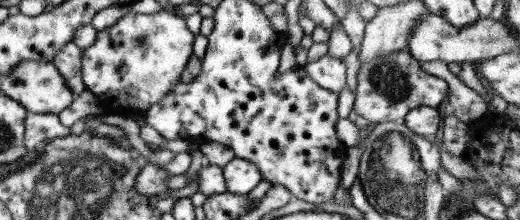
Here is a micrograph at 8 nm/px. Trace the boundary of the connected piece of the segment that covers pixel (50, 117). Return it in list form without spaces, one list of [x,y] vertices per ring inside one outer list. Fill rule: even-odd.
[[[29,113],[25,114],[23,143],[26,153],[33,153],[40,142],[53,137],[63,137],[70,133],[57,119],[57,114]]]

